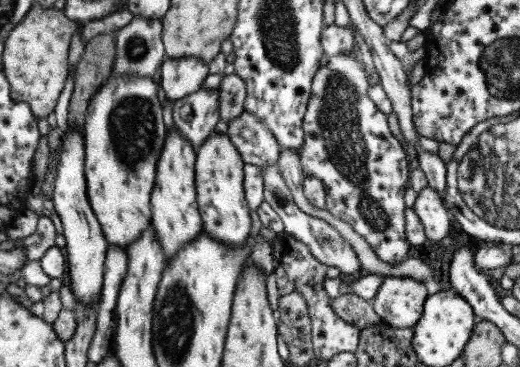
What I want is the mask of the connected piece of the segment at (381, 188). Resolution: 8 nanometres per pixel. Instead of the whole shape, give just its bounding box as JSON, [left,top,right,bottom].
[297,53,413,265]

